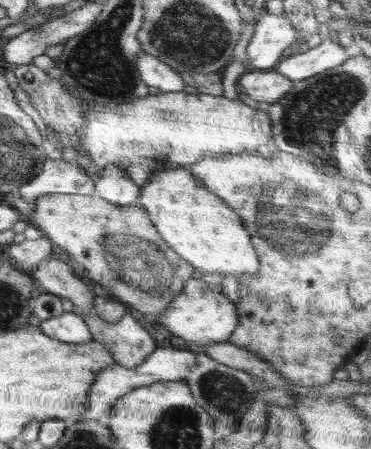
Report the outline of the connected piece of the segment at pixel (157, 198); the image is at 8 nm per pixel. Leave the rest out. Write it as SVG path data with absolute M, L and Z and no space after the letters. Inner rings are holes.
M188 167L156 171L154 175L150 175L150 181L140 186L137 202L147 211L154 227L168 247L171 247L181 259L190 263L194 270L204 274L221 274L222 277L233 275L236 278L240 275L256 275L260 271L259 258L248 231L244 229L243 221L240 221L240 216L217 195L206 191L190 173Z

